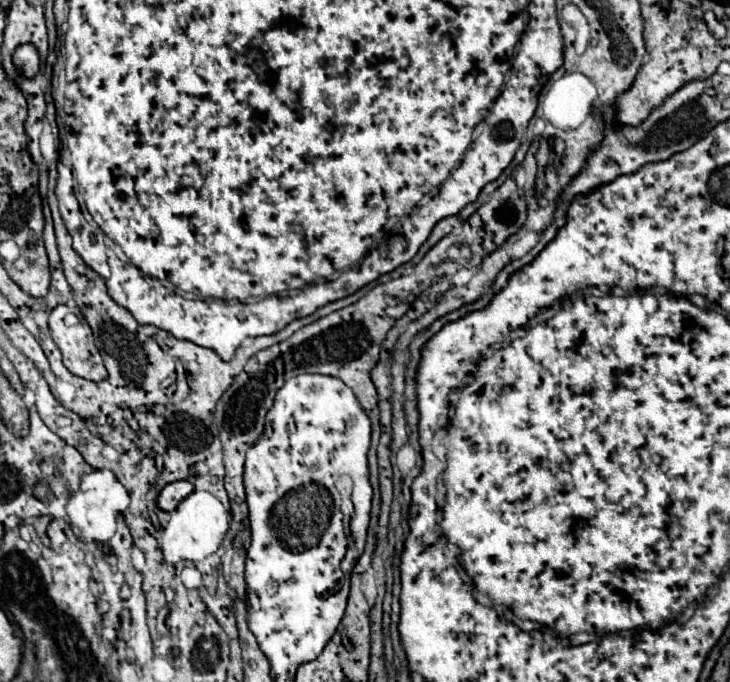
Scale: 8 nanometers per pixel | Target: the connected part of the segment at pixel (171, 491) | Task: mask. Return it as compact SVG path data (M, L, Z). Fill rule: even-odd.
M180 480L180 482L172 482L172 484L164 486L158 496L158 508L172 512L178 506L178 502L182 498L186 498L192 490L194 490L194 486L188 480Z

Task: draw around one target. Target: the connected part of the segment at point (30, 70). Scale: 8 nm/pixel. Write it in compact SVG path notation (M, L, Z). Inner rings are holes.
M24 44L24 46L18 46L14 56L12 56L12 62L16 66L16 70L24 76L24 78L34 78L40 70L40 58L38 58L38 50L32 46L32 44Z

